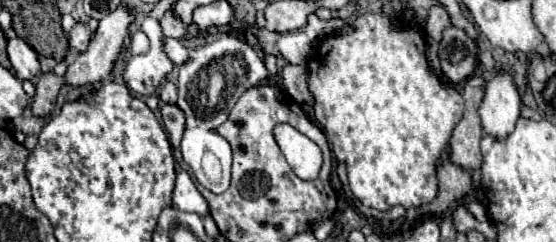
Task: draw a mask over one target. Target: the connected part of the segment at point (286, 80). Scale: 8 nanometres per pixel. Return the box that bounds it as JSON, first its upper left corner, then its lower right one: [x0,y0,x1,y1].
[282,65,312,103]

